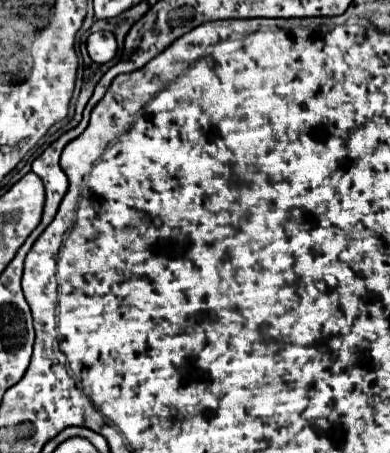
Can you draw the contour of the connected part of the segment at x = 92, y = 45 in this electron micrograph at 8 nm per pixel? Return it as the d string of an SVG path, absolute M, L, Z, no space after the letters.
M99 31L99 33L91 33L87 39L87 51L89 57L95 63L107 63L115 57L117 53L117 41L115 35L111 31Z

